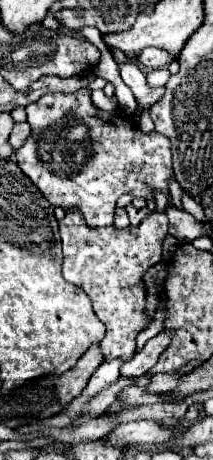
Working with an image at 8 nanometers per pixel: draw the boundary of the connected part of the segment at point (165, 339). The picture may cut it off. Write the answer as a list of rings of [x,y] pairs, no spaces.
[[[165,330],[159,332],[129,362],[125,362],[121,366],[121,374],[123,376],[133,376],[133,378],[143,376],[145,372],[149,372],[157,364],[159,356],[165,352],[165,348],[169,346],[169,342],[171,342],[171,332],[165,332]]]

